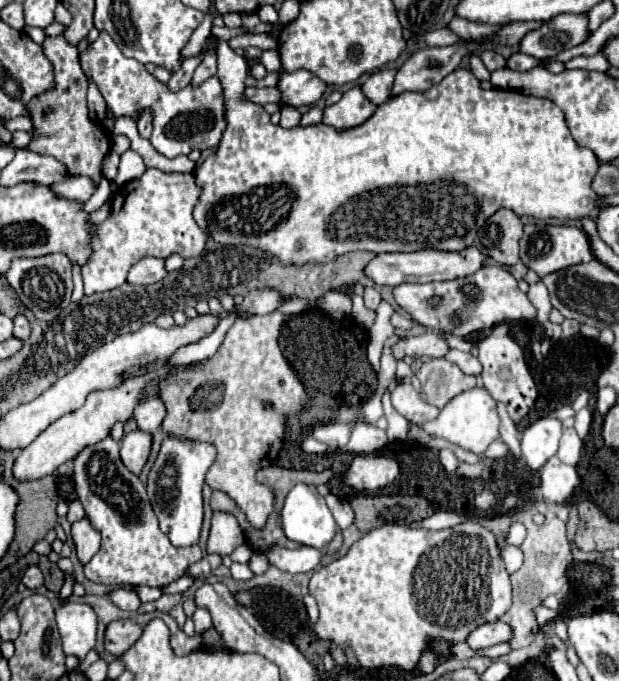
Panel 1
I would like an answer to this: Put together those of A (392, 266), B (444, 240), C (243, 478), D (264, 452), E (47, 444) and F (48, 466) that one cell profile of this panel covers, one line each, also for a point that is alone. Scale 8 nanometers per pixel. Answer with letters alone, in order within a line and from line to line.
A
B
C D
E F

